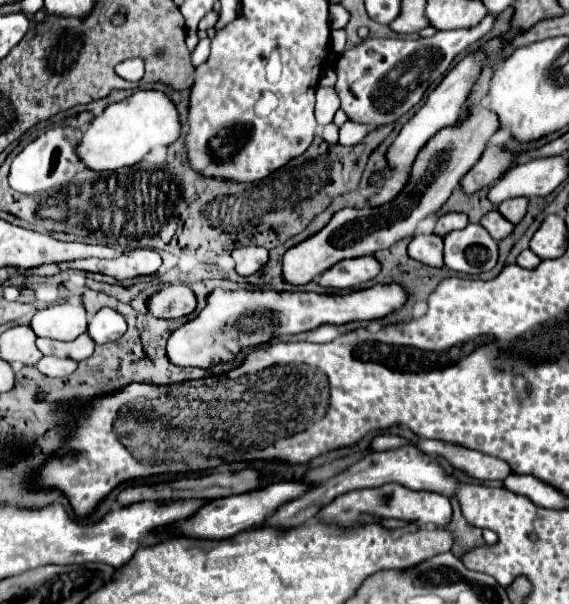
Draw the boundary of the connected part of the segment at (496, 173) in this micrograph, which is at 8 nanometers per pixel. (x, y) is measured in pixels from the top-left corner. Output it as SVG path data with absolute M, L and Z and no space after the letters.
M488 146L476 166L462 178L460 190L464 194L476 194L492 186L506 172L506 158L510 158L510 152L504 146Z

